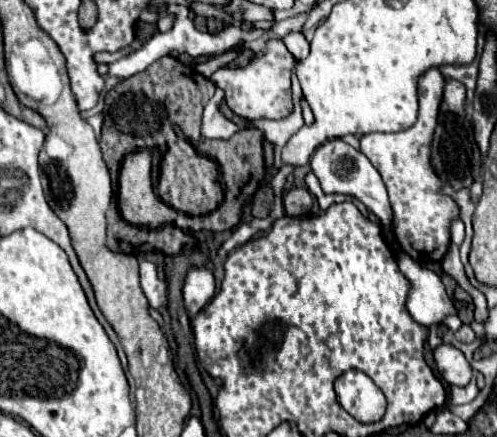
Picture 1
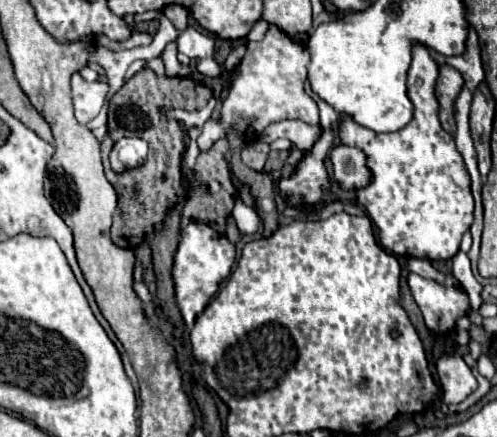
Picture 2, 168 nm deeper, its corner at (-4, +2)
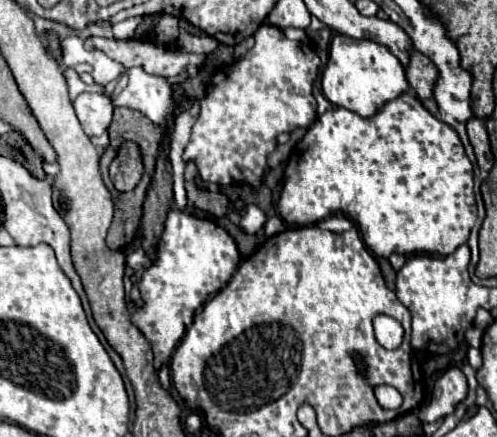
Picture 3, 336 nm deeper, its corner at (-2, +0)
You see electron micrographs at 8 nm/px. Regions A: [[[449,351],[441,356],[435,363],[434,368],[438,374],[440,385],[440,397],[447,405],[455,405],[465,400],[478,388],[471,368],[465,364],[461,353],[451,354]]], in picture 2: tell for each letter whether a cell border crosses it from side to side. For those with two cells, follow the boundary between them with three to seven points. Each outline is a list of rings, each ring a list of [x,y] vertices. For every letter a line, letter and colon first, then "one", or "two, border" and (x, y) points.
A: one

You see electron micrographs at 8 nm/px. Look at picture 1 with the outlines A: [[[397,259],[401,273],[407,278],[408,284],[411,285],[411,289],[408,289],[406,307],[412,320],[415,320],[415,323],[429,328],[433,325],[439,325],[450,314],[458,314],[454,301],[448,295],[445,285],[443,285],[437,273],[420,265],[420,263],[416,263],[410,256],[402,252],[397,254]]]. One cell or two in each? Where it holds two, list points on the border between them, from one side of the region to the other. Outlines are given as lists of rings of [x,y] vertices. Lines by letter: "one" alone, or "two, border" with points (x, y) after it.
A: one

